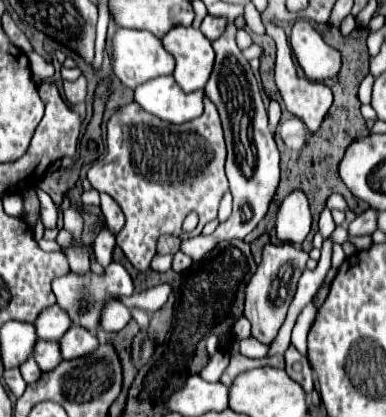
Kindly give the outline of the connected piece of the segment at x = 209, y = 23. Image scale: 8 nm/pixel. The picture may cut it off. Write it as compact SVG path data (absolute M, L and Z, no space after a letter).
M206 16L202 26L200 26L202 34L208 38L208 40L216 40L222 30L224 30L224 18L214 18L214 16Z

